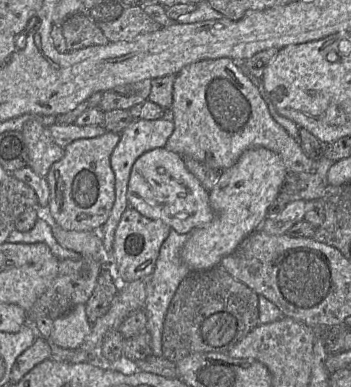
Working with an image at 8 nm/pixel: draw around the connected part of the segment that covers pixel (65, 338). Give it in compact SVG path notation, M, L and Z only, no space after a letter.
M78 304L53 321L53 330L47 340L62 348L78 349L90 334L91 327L86 315L86 305Z

